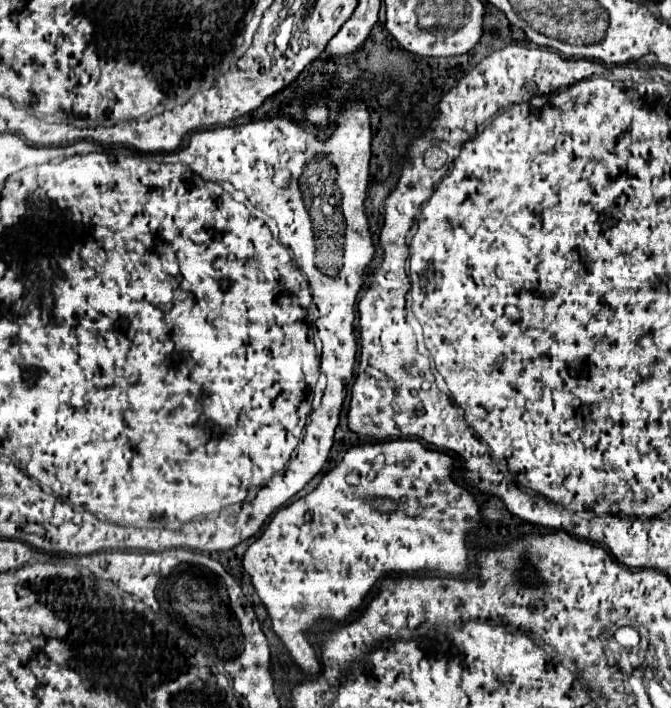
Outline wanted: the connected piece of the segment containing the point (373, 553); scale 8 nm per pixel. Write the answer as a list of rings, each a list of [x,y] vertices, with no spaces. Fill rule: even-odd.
[[[391,440],[355,446],[347,450],[345,458],[327,476],[323,476],[321,484],[311,494],[279,510],[267,524],[263,534],[257,538],[257,542],[249,546],[243,556],[243,568],[249,572],[253,586],[271,616],[275,634],[283,640],[293,662],[305,674],[317,674],[321,670],[315,650],[305,636],[305,630],[311,628],[319,618],[345,620],[353,610],[361,606],[363,598],[371,592],[377,580],[393,572],[441,570],[445,574],[457,576],[467,570],[467,530],[481,524],[481,514],[475,498],[463,486],[453,482],[453,478],[449,476],[451,472],[453,460],[447,454],[425,448],[417,440]],[[379,454],[393,462],[403,462],[405,458],[411,458],[411,478],[419,476],[425,484],[425,488],[421,490],[425,494],[425,498],[421,498],[421,514],[405,514],[405,508],[401,508],[401,500],[391,500],[391,504],[383,504],[383,492],[379,492],[377,480],[367,480],[367,474],[373,468],[373,460]]]

